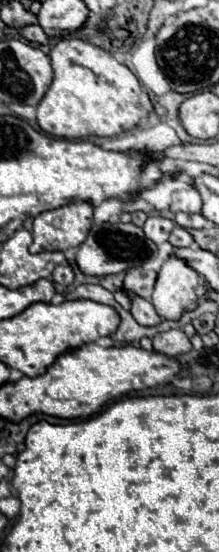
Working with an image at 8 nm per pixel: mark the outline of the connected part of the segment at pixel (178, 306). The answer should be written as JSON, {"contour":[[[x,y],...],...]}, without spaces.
{"contour":[[[170,256],[162,266],[162,270],[158,272],[152,304],[164,320],[180,320],[184,312],[194,310],[198,306],[198,288],[200,288],[200,276],[184,260]]]}

